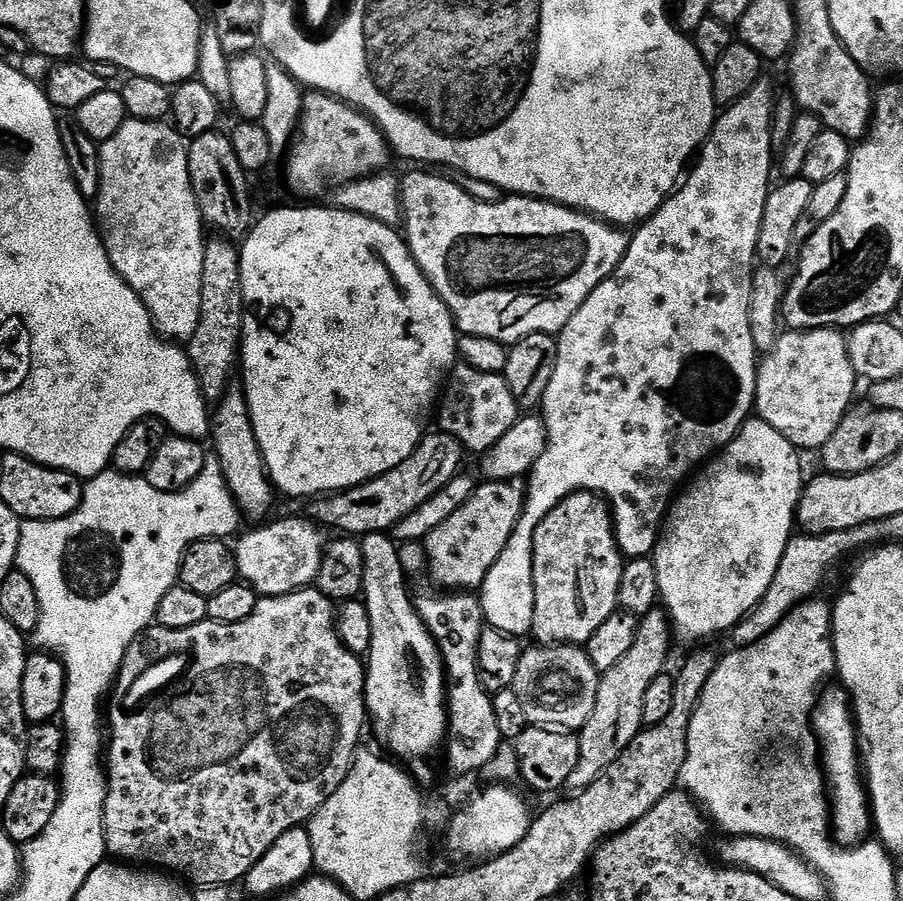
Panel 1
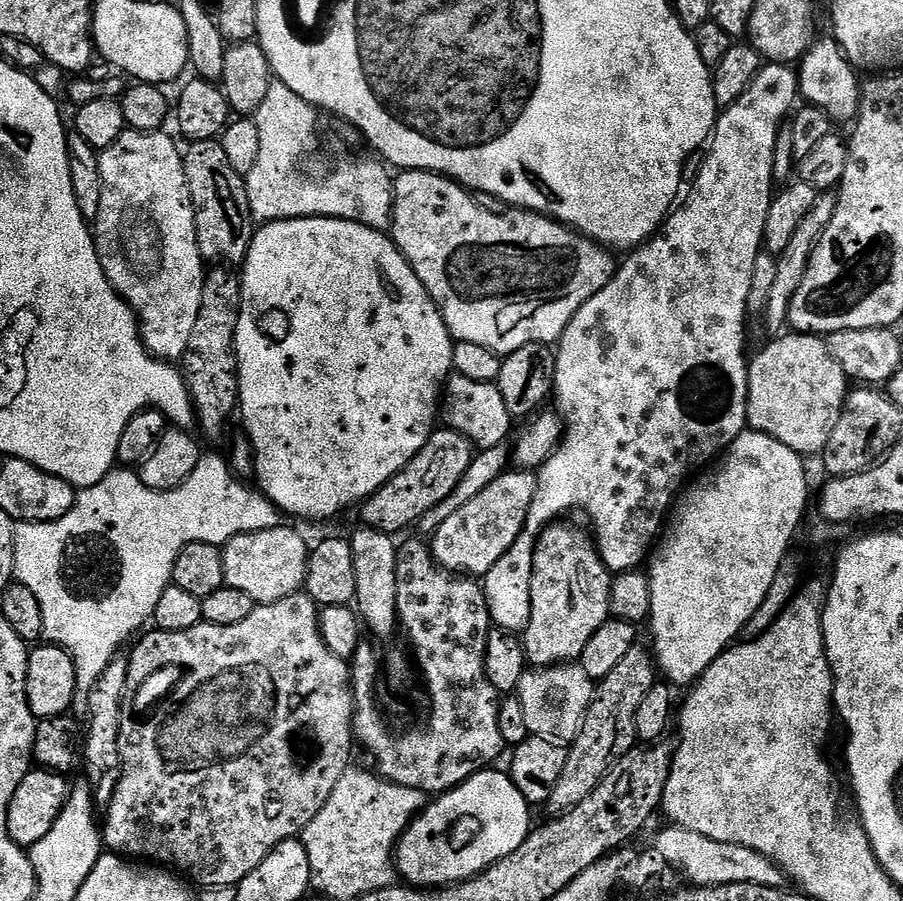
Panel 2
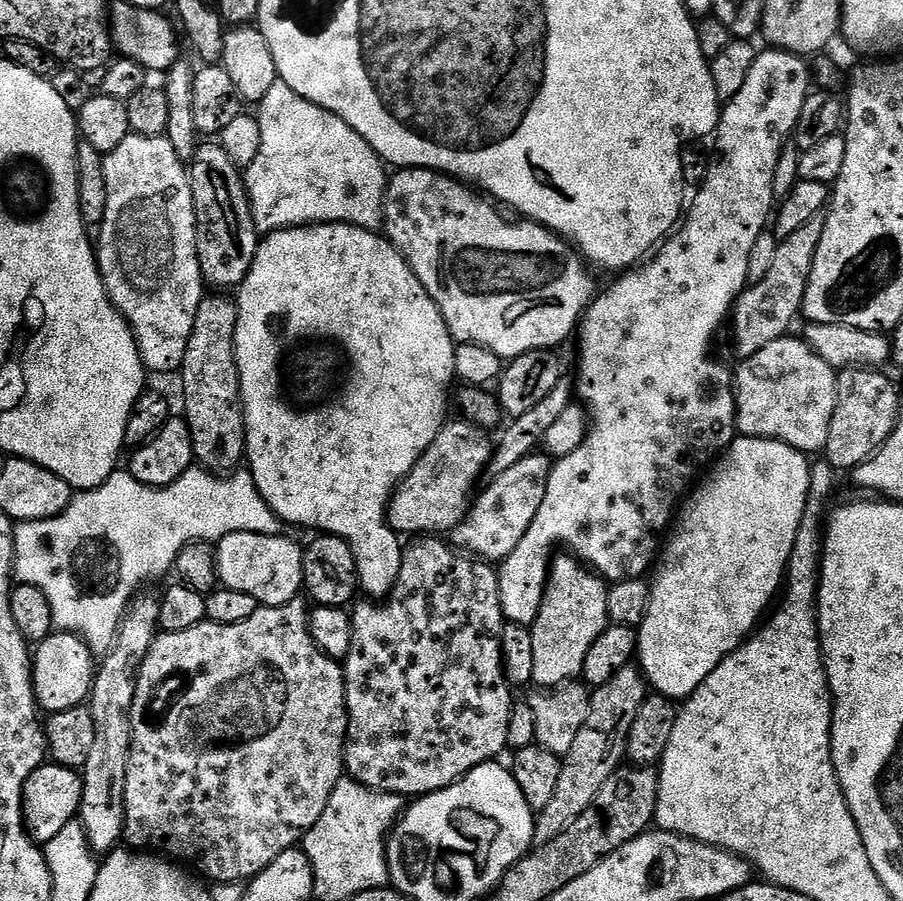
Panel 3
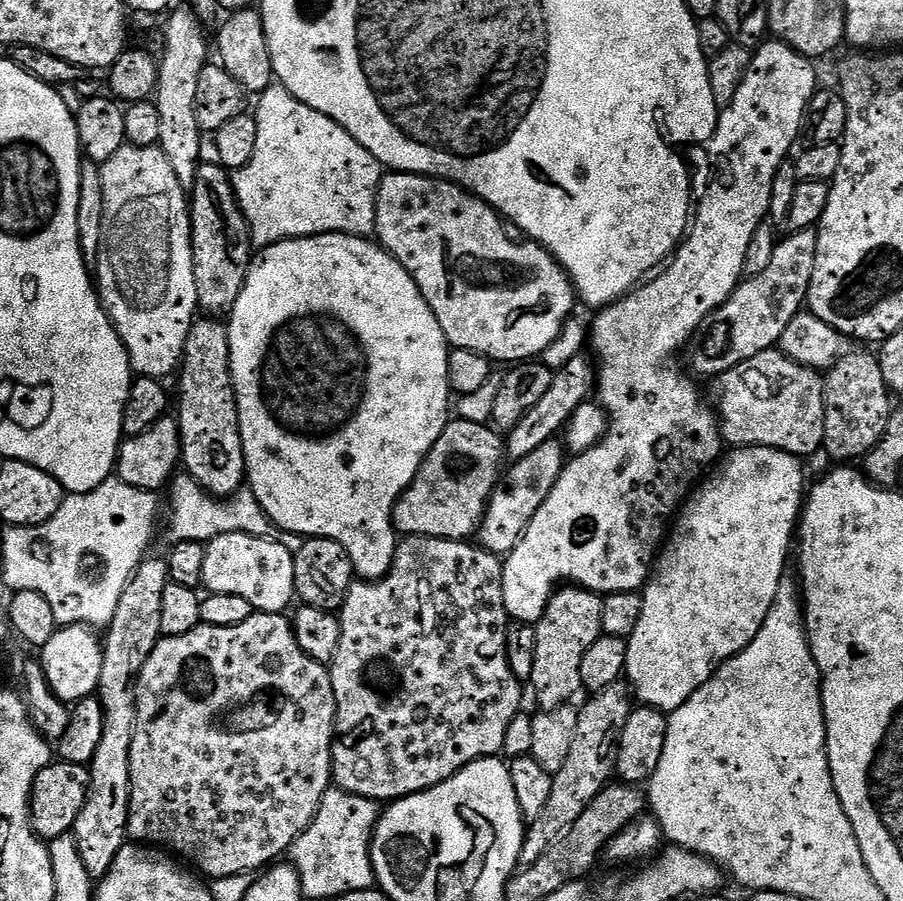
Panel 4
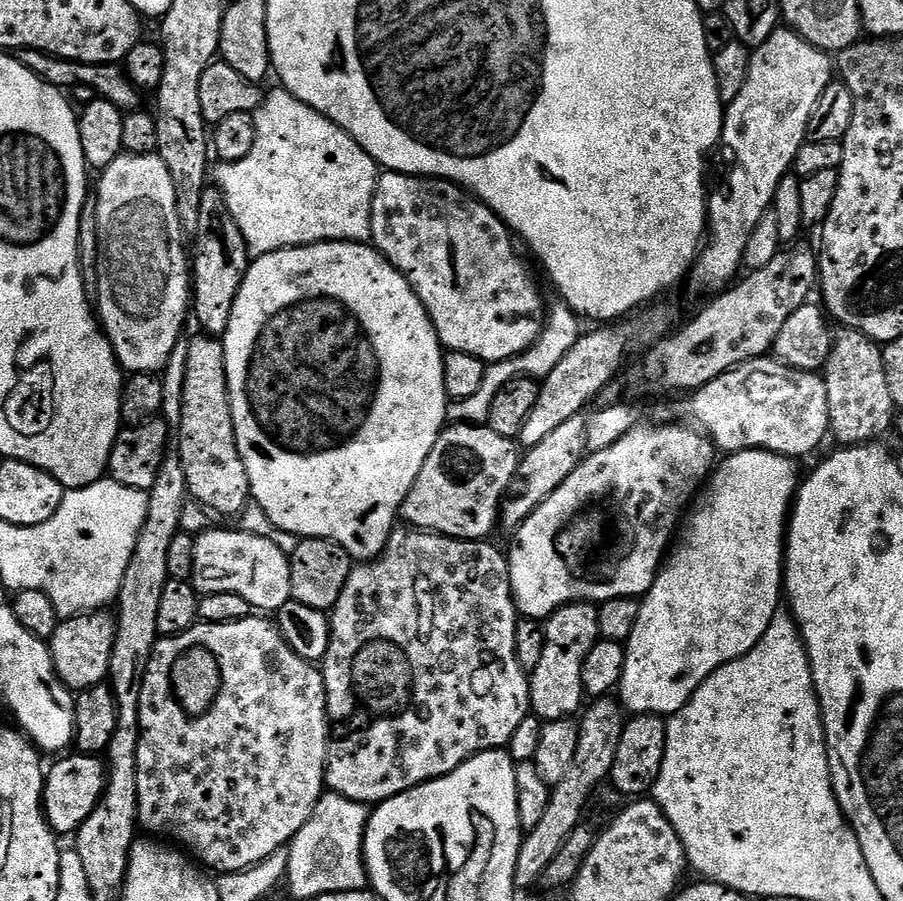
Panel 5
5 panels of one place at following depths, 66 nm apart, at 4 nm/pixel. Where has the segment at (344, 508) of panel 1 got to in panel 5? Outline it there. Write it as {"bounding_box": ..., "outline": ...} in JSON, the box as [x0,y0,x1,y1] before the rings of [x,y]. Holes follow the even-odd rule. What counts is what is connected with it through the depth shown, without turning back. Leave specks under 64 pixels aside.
{"bounding_box":[399,422,522,541],"outline":[[[480,422],[453,423],[434,442],[430,458],[402,502],[399,519],[425,534],[487,541],[501,523],[502,505],[517,479],[521,459],[522,449],[513,437],[494,434]]]}

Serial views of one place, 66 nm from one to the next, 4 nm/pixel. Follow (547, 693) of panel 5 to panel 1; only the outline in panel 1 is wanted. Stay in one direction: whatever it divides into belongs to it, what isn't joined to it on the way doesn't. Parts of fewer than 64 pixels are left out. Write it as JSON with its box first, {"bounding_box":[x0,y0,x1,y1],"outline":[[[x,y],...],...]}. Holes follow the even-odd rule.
{"bounding_box":[531,492,626,645],"outline":[[[576,492],[554,506],[534,534],[534,618],[531,639],[537,645],[587,645],[590,634],[618,608],[618,582],[626,560],[616,545],[614,517],[595,492]]]}

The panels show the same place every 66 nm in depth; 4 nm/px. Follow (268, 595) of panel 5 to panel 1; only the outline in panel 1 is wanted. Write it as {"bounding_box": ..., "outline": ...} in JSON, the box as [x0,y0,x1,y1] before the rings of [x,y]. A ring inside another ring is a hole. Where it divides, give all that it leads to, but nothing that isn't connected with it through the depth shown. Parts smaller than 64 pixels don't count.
{"bounding_box":[234,520,326,597],"outline":[[[276,520],[273,524],[253,527],[256,528],[253,532],[245,531],[239,537],[241,540],[234,544],[239,579],[261,597],[281,596],[315,585],[322,566],[326,536],[315,523],[304,520]]]}

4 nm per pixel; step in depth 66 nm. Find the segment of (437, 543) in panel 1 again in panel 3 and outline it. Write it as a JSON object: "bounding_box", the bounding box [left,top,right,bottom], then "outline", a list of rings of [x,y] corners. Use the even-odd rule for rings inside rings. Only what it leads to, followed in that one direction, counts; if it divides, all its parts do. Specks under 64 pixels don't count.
{"bounding_box":[450,454,553,562],"outline":[[[533,454],[522,458],[515,466],[510,466],[506,474],[498,474],[487,482],[488,489],[473,499],[464,521],[452,529],[450,540],[457,549],[483,558],[489,562],[503,562],[522,542],[526,530],[530,530],[530,522],[534,522],[542,498],[546,498],[546,486],[552,473],[553,461],[544,454]],[[481,495],[481,496],[480,496]],[[456,544],[457,545],[456,545]]]}

